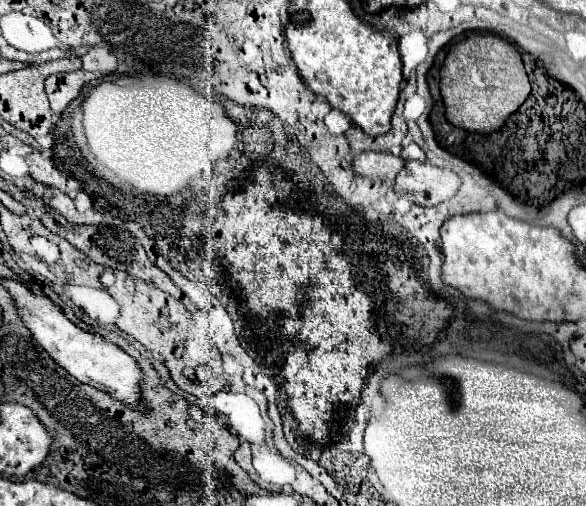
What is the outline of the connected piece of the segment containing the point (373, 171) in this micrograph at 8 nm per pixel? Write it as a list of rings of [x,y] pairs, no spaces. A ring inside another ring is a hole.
[[[364,151],[354,157],[354,173],[360,177],[368,177],[368,179],[394,181],[402,167],[404,167],[404,159],[394,157],[390,153]]]

